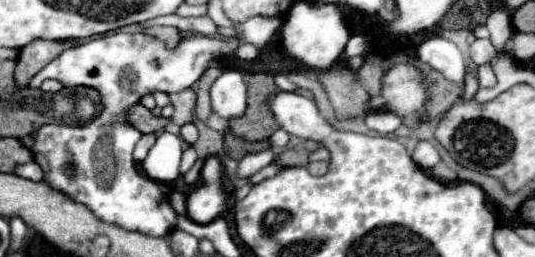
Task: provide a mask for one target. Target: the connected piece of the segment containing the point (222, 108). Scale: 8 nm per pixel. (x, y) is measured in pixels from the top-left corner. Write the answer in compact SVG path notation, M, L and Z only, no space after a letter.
M224 70L212 84L210 96L212 110L218 112L224 120L238 118L238 114L246 110L246 84L242 80L242 72Z

